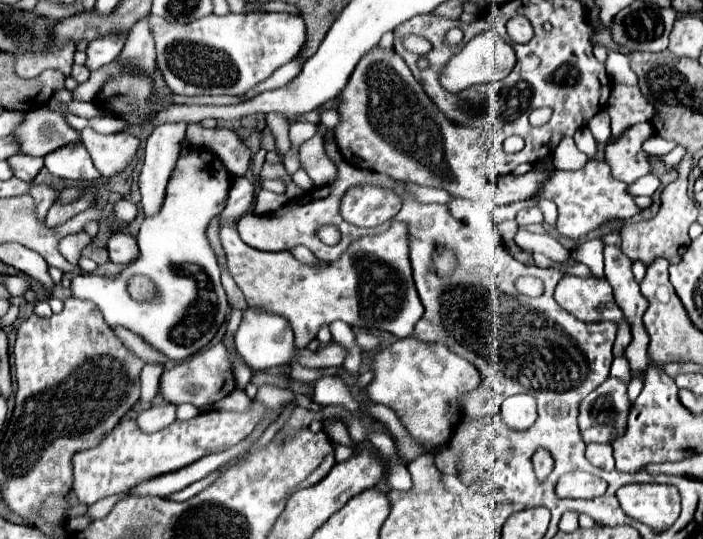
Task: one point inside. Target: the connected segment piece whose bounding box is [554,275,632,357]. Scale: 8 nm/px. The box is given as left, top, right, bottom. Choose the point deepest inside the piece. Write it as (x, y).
(589, 300)

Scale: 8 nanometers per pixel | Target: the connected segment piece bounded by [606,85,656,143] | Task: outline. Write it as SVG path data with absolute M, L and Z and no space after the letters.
M614 85L606 111L612 117L612 135L608 143L620 137L628 127L652 121L652 117L656 115L654 103L646 99L638 87L628 87L628 85Z

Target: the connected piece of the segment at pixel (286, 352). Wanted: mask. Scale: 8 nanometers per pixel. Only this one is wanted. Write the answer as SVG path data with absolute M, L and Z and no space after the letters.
M254 307L244 309L242 323L234 337L234 347L236 347L236 353L244 359L244 363L250 369L272 369L278 365L288 365L298 353L288 319L276 313L268 313L264 309L254 309Z

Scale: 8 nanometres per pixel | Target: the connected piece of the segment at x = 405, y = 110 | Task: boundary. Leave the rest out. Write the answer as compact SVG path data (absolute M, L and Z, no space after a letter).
M376 47L360 59L340 97L342 105L338 111L342 121L334 133L342 157L360 169L384 173L398 181L440 187L454 197L464 197L470 201L470 209L452 217L466 223L480 239L484 239L484 230L490 230L488 226L494 224L494 205L508 205L538 195L544 177L555 169L541 164L524 175L500 175L498 171L491 170L490 147L494 129L488 125L484 128L462 127L448 121L394 49Z

